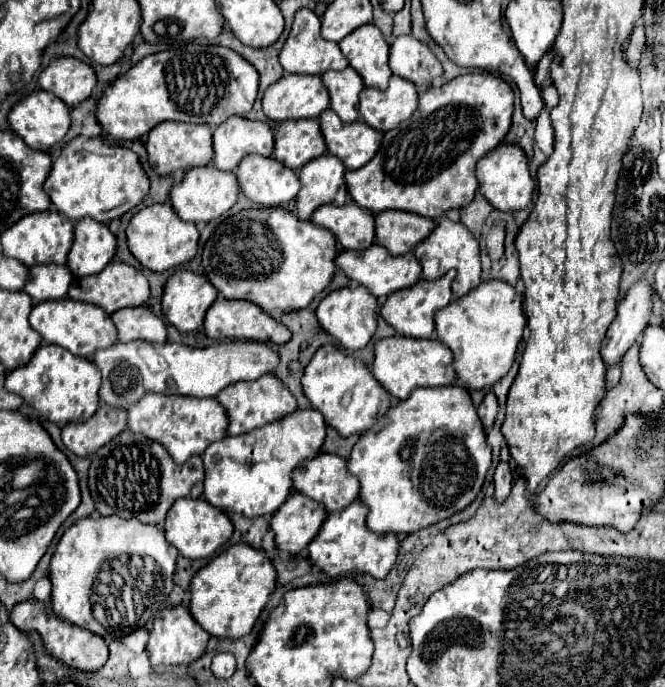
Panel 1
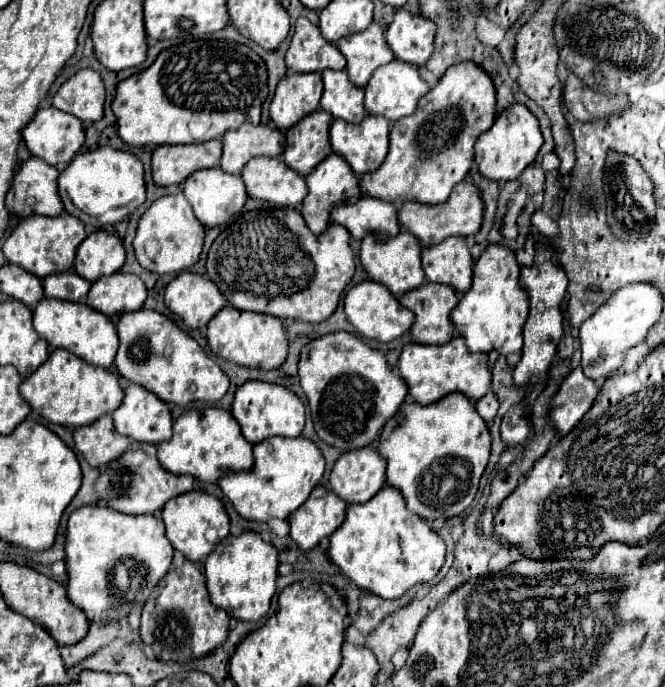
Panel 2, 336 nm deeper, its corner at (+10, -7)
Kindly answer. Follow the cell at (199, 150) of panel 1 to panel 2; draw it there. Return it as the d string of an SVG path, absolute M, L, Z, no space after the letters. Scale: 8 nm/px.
M221 140L187 146L157 146L153 150L153 182L157 186L181 184L195 170L219 166L219 158Z

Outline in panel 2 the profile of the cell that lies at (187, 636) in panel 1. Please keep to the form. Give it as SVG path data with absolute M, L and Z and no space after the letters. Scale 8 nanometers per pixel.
M185 560L181 568L171 570L159 590L143 608L141 616L141 640L153 648L159 660L185 660L199 658L221 646L229 632L229 616L223 610L213 608L205 588L205 576L201 568Z

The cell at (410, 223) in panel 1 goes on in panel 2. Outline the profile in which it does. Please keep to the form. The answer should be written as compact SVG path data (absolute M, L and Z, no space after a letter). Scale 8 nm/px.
M461 182L457 188L453 188L449 200L445 204L417 204L417 202L405 202L399 212L399 226L407 232L411 232L421 246L435 246L441 244L441 240L449 236L471 236L477 234L481 226L481 216L483 216L483 202L479 198L479 190L471 182Z

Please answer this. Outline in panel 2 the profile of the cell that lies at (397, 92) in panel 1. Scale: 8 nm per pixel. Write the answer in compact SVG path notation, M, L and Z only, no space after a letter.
M393 60L389 66L379 68L371 80L365 86L365 110L371 116L381 116L389 122L395 122L403 116L411 116L417 108L417 102L421 96L429 92L429 86L421 80L419 68L413 68L409 64L401 64L399 60Z

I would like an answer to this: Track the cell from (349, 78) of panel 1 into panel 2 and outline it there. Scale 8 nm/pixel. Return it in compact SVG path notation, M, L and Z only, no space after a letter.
M325 70L323 72L323 98L321 110L329 112L333 118L341 118L351 124L359 124L365 118L363 90L353 86L345 70Z

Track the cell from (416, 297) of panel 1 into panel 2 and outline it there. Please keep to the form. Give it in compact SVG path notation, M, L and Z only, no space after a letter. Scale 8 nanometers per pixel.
M427 282L427 284L423 284L411 292L401 294L399 304L409 308L415 314L415 322L411 326L411 336L415 338L415 342L439 346L439 344L447 344L453 338L453 324L449 322L449 314L457 306L457 294L447 284Z

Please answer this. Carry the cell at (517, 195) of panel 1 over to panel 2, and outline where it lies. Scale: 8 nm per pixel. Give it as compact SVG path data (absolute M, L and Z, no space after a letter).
M509 106L497 116L495 124L479 136L475 144L475 162L479 166L481 176L485 176L487 180L495 182L517 180L521 172L537 158L541 144L543 136L539 132L537 118L525 106Z

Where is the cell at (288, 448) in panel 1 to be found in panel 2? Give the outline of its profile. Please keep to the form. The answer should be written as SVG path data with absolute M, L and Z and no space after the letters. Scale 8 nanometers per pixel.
M273 436L253 446L253 468L245 472L231 472L217 484L229 498L239 516L253 522L267 522L269 518L289 518L311 494L325 470L325 458L317 444L305 436L283 438Z

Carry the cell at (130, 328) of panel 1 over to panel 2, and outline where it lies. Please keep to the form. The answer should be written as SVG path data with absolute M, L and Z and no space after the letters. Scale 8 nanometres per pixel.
M155 310L125 312L117 322L121 346L115 356L115 366L121 376L141 384L165 402L187 406L193 400L215 404L229 388L229 378L203 352L203 348L175 326L167 316Z

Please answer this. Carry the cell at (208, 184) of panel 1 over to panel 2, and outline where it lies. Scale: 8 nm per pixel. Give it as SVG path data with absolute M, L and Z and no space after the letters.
M217 166L193 172L183 182L183 194L189 200L189 204L193 206L197 220L207 228L225 224L229 218L233 218L235 214L239 214L243 210L243 204L247 200L247 192L245 192L245 184L241 180L241 176L239 174L227 174Z

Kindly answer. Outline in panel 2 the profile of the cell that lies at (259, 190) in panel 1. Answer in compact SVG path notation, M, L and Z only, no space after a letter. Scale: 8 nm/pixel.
M255 156L241 172L247 194L277 206L297 206L307 196L305 178L293 172L281 158Z

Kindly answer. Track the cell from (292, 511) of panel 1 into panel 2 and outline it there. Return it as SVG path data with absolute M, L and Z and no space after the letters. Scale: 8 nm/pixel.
M317 486L309 500L293 516L289 516L289 538L299 546L299 550L315 548L323 538L341 526L345 520L347 504L333 496L333 492Z

